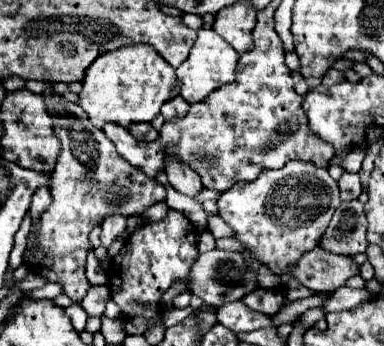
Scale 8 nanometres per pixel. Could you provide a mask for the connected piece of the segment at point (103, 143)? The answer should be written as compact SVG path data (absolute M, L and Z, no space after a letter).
M52 91L44 95L44 101L50 115L72 117L76 119L76 125L70 129L54 129L62 143L62 153L52 173L52 205L40 215L40 221L28 235L28 259L24 261L24 265L36 275L46 277L52 283L60 283L62 293L66 293L74 303L82 303L90 287L84 273L86 257L92 249L88 233L96 225L102 225L110 215L142 215L154 203L166 201L166 189L156 179L146 177L144 173L140 173L140 169L128 165L128 161L118 155L112 141L88 121L86 113L78 105L64 101Z

